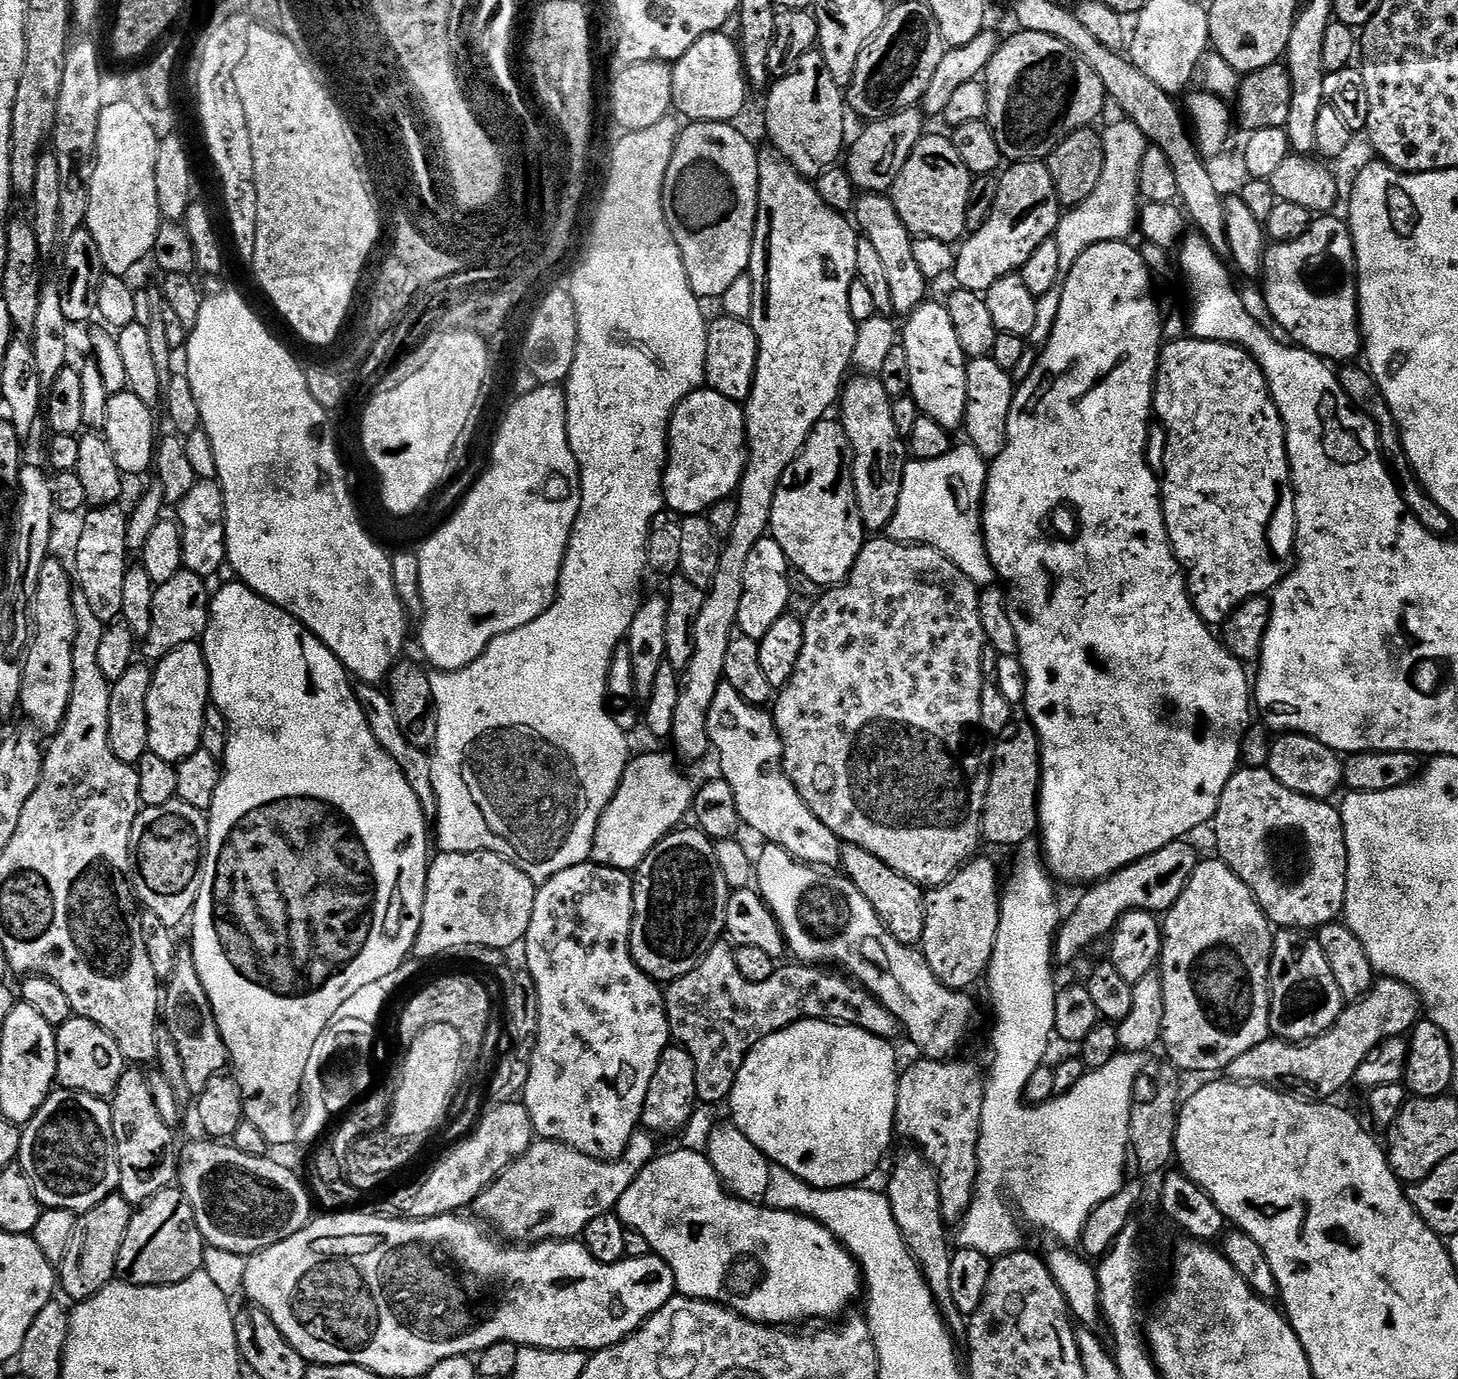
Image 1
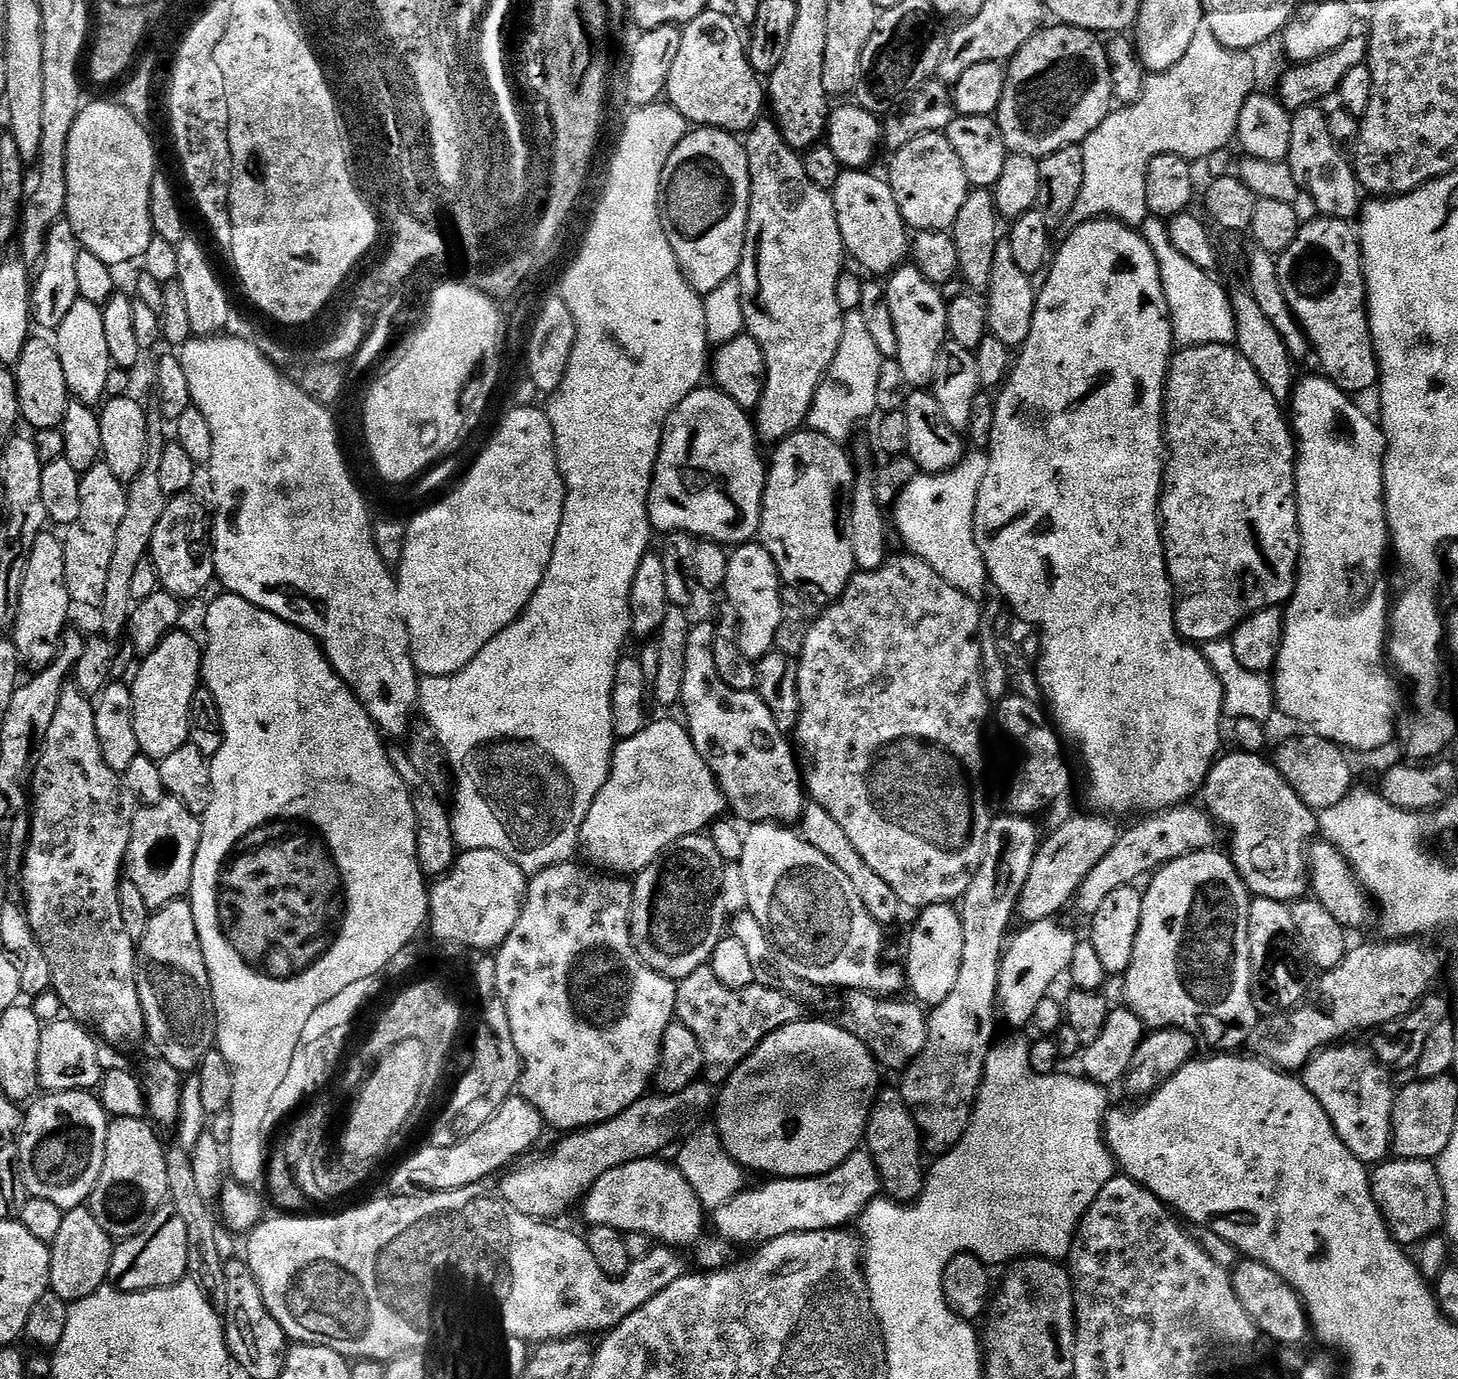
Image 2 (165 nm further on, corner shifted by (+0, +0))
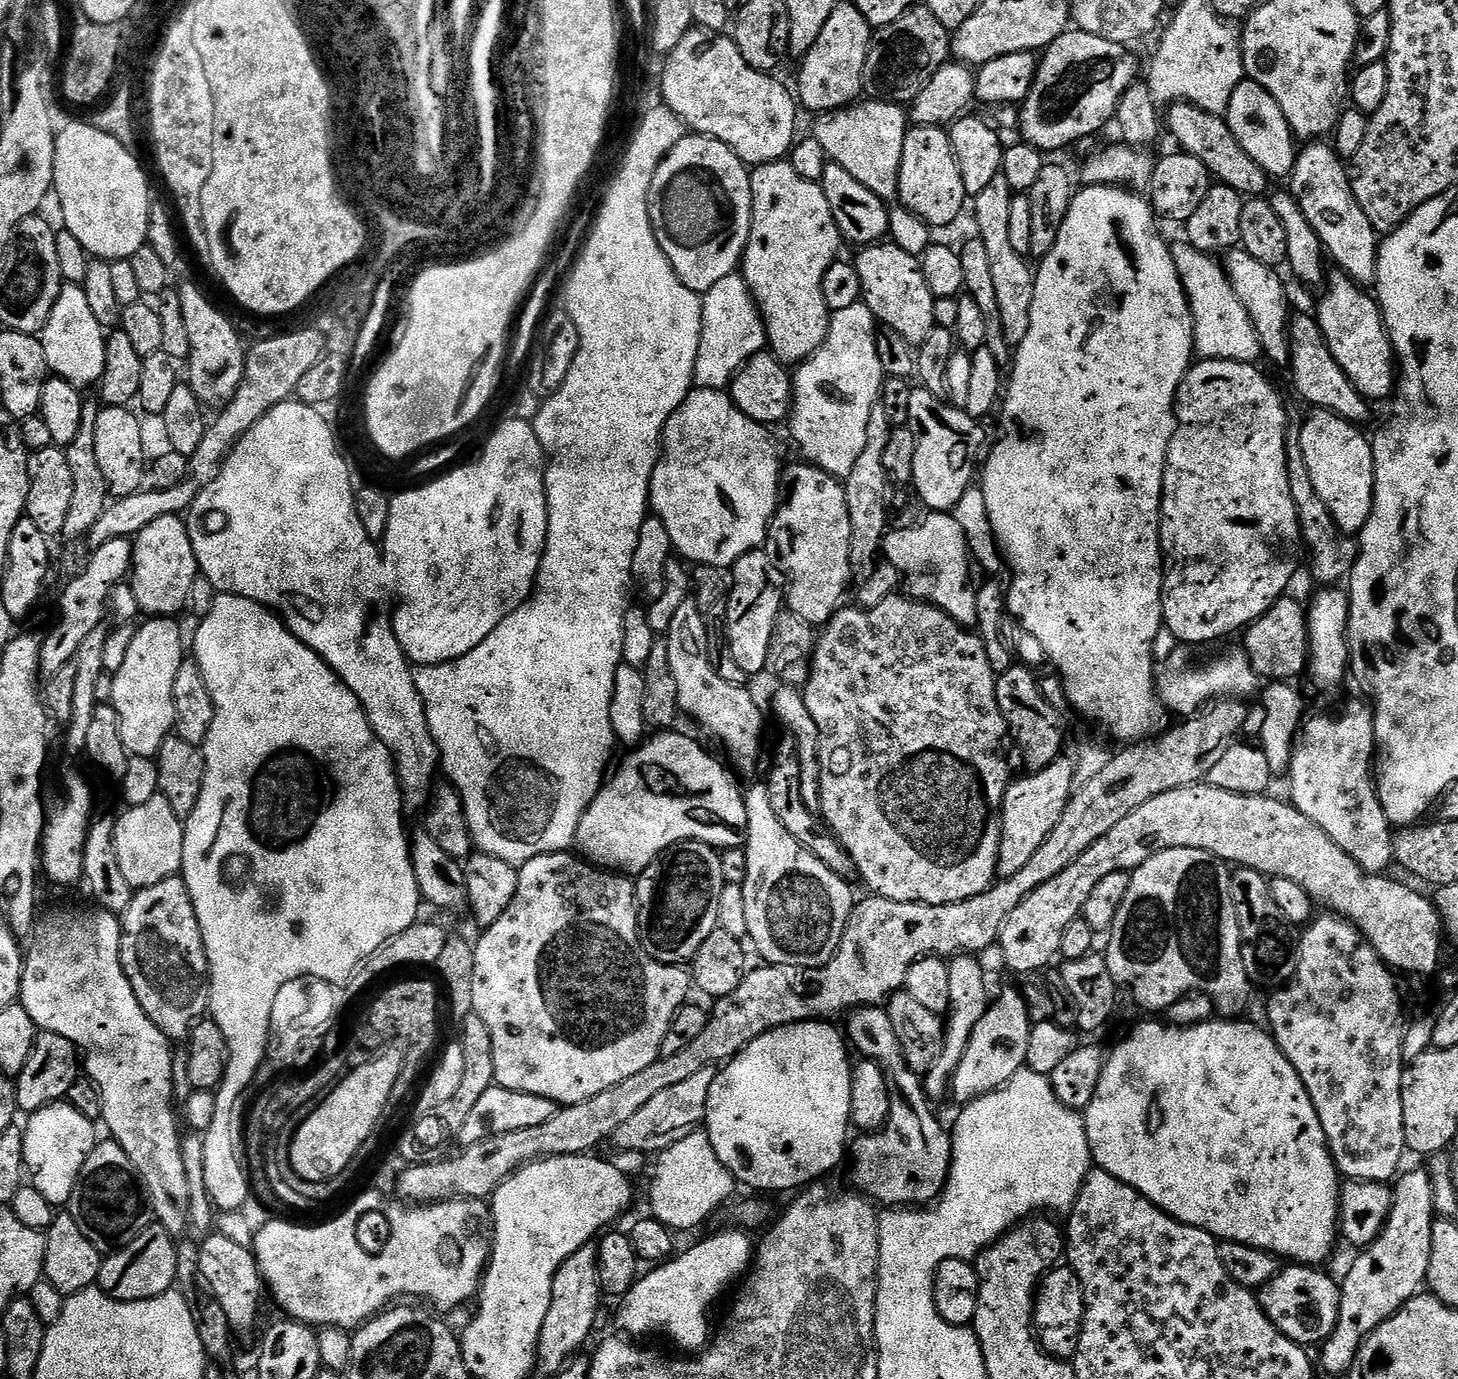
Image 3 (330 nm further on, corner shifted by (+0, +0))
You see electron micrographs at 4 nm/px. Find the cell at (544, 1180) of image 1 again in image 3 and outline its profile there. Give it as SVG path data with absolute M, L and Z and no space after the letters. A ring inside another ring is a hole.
M715 1067L706 1070L698 1070L686 1082L678 1082L678 1086L670 1086L662 1090L642 1110L638 1110L622 1126L618 1126L614 1137L617 1144L624 1152L636 1152L639 1148L645 1148L651 1154L659 1154L664 1149L674 1146L674 1142L682 1142L686 1134L697 1131L703 1125L706 1114L706 1098L710 1094L710 1086L714 1082L717 1069Z

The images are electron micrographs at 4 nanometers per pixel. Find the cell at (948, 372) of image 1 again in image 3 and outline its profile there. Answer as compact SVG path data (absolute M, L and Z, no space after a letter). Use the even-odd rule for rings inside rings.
M881 242L861 247L854 263L858 278L862 278L862 303L883 327L892 328L907 343L913 346L923 344L933 328L936 297L930 294L926 278L922 278L919 259L907 253L893 242Z

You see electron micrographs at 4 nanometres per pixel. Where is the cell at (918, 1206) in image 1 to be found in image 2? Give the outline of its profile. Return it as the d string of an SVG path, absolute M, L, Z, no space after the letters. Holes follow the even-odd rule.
M895 1087L886 1088L877 1095L872 1115L868 1118L866 1151L872 1155L872 1161L880 1175L883 1195L897 1202L911 1202L919 1198L924 1188L926 1160L924 1164L920 1157L922 1137L902 1094Z

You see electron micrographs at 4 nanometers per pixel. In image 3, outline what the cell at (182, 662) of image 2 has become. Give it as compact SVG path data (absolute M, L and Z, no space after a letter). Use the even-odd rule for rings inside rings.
M158 616L155 618L148 618L143 621L144 625L139 625L134 634L134 642L130 642L130 650L126 650L126 658L122 662L122 670L118 670L113 675L114 692L111 701L112 709L118 714L118 726L122 734L122 746L126 746L129 756L151 756L156 757L160 753L162 742L166 742L169 736L173 735L176 727L176 715L174 714L174 681L178 678L178 666L182 666L182 662L186 658L186 636L180 633L180 620L176 618L169 618L166 616Z

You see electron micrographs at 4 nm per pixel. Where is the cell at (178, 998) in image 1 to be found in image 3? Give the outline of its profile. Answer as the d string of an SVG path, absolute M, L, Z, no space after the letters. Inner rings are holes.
M183 875L166 878L155 886L146 886L133 895L129 908L122 915L120 961L126 978L138 998L138 1006L146 1010L146 1018L162 1030L169 1042L184 1042L192 1035L192 1027L210 1012L212 982L208 974L208 959L198 926L198 914L192 905L190 890Z

